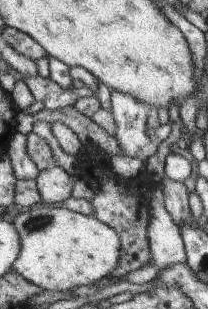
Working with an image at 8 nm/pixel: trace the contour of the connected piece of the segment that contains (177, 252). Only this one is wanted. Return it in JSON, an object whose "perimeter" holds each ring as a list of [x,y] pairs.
{"perimeter":[[[159,183],[150,193],[148,201],[147,242],[152,265],[144,265],[138,271],[128,272],[119,281],[142,284],[151,281],[158,271],[185,261],[185,251],[179,229],[164,207]]]}

